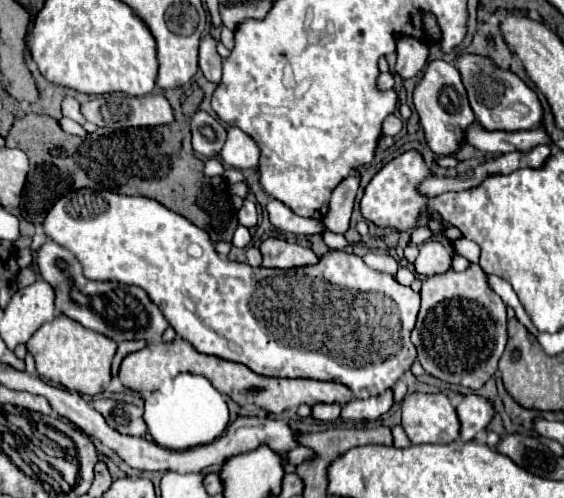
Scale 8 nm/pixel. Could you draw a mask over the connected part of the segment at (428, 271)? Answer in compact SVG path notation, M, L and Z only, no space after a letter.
M427 240L419 248L419 256L415 260L417 274L431 276L439 272L447 272L451 266L451 252L439 240Z

